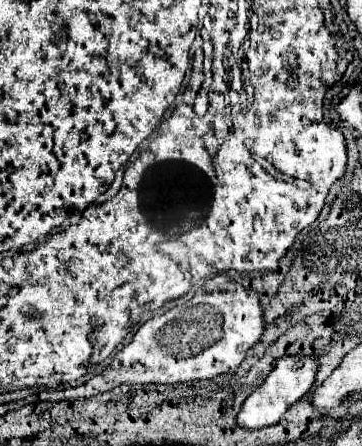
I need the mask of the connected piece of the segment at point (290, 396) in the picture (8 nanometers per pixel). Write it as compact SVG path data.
M282 357L272 373L266 377L266 381L244 401L240 413L236 415L236 425L242 429L262 429L276 425L280 417L286 413L286 409L298 401L314 383L316 375L316 363L310 357Z

